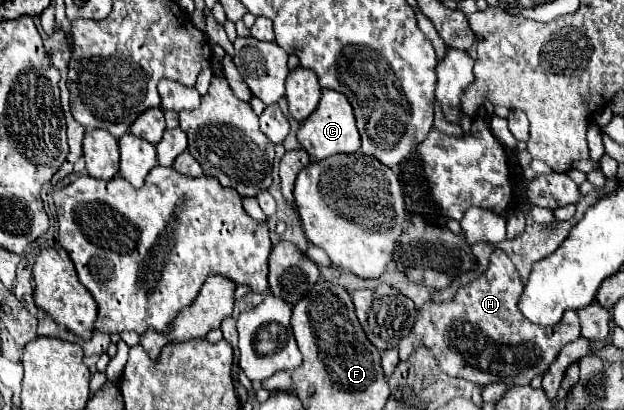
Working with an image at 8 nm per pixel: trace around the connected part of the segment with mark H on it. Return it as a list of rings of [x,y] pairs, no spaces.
[[[493,249],[489,269],[483,277],[461,287],[449,303],[427,303],[407,337],[399,343],[399,358],[405,360],[417,345],[425,343],[433,349],[441,371],[453,377],[481,383],[529,385],[533,377],[541,377],[557,359],[559,351],[579,339],[579,319],[575,311],[567,311],[559,325],[539,327],[527,321],[519,309],[517,299],[523,291],[517,269],[501,249]]]

